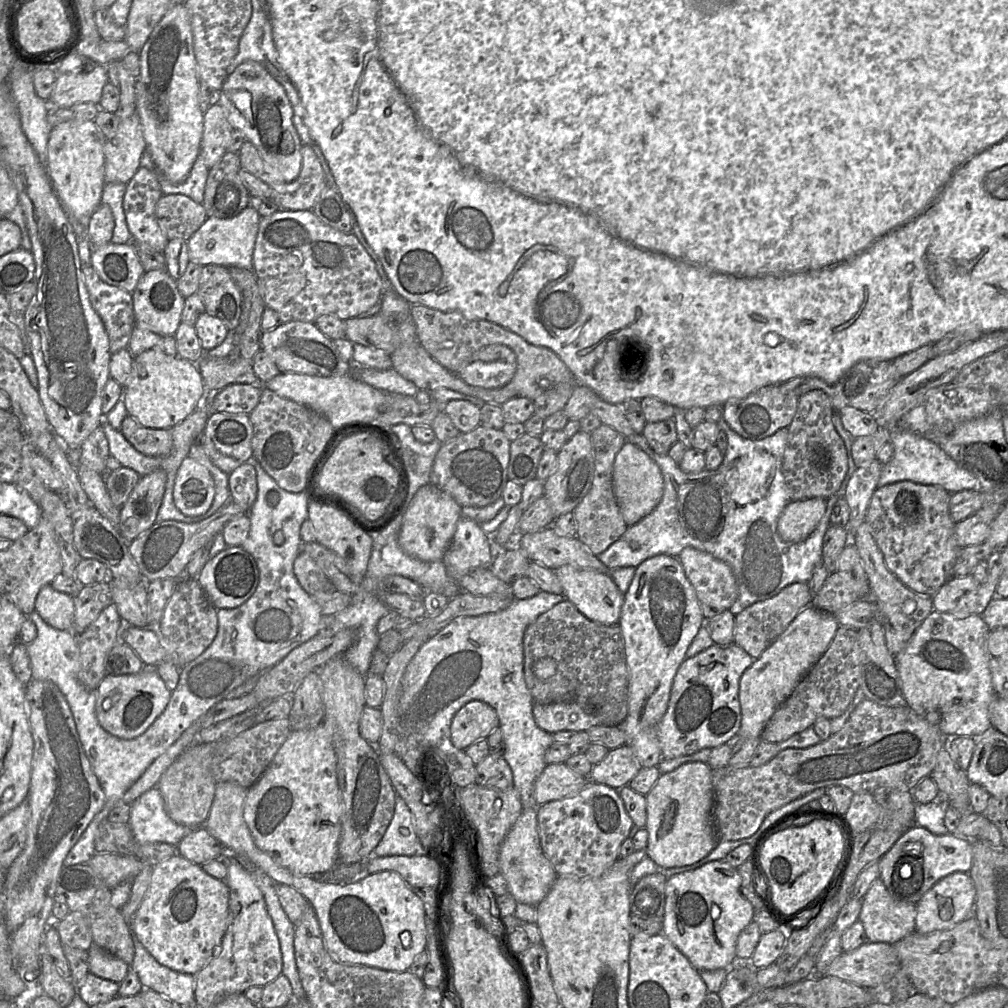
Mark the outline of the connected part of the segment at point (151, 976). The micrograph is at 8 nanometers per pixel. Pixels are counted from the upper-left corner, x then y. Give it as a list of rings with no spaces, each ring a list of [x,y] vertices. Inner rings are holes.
[[[131,921],[128,926],[135,948],[130,969],[138,975],[142,988],[151,989],[172,1003],[194,1006],[194,976],[174,971],[157,962],[133,933]]]

